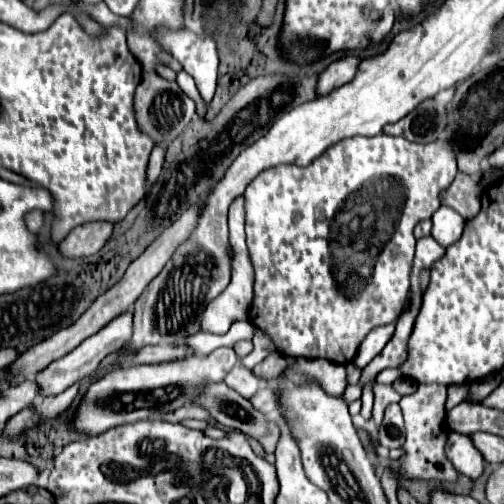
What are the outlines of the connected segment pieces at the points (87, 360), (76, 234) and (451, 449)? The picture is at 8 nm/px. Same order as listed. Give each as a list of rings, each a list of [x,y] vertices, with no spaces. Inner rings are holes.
[[[122,314],[122,316],[114,318],[100,332],[96,332],[90,338],[86,338],[78,348],[74,348],[72,352],[68,352],[60,360],[54,360],[52,364],[48,364],[48,368],[44,368],[44,370],[40,370],[36,374],[34,380],[36,380],[36,384],[40,384],[40,398],[56,396],[56,394],[64,392],[64,388],[70,388],[72,384],[76,384],[76,380],[82,380],[84,376],[90,376],[100,366],[100,362],[108,354],[112,354],[118,348],[122,348],[130,340],[130,336],[132,336],[132,314]]]
[[[88,222],[82,226],[76,226],[62,242],[60,242],[60,254],[66,258],[84,258],[100,252],[100,248],[106,244],[106,240],[112,234],[112,224],[108,222]]]
[[[450,432],[448,434],[448,448],[446,448],[446,456],[452,462],[452,466],[468,476],[468,478],[478,478],[482,474],[484,468],[484,458],[482,454],[474,448],[472,440],[466,434],[458,434],[458,432]]]

